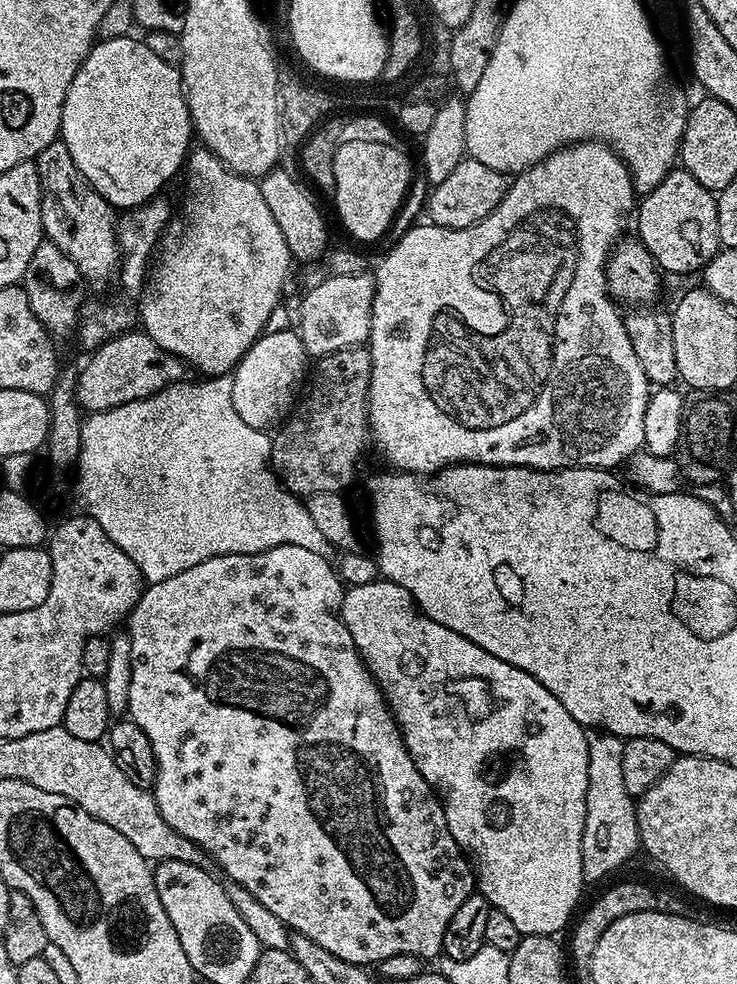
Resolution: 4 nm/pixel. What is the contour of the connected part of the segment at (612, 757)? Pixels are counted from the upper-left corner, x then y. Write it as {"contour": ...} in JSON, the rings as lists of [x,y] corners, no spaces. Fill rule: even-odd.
{"contour":[[[592,730],[588,732],[588,785],[586,786],[586,822],[582,830],[582,870],[585,881],[600,880],[620,868],[640,848],[640,831],[636,821],[634,797],[626,790],[622,778],[622,750],[624,740],[613,732]]]}

